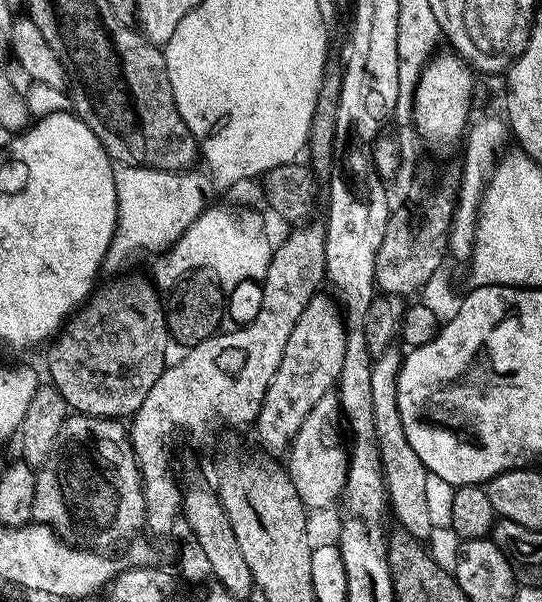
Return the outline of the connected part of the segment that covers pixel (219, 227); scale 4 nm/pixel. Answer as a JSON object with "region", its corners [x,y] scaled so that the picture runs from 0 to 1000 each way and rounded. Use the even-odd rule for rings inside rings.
{"region":[[[380,344],[351,370],[338,389],[293,429],[288,447],[303,453],[312,477],[323,475],[352,447],[386,447],[408,475],[426,477],[446,467],[485,468],[502,429],[504,402],[494,402],[482,360],[469,350],[454,359]],[[332,460],[332,462],[330,462]]]}

